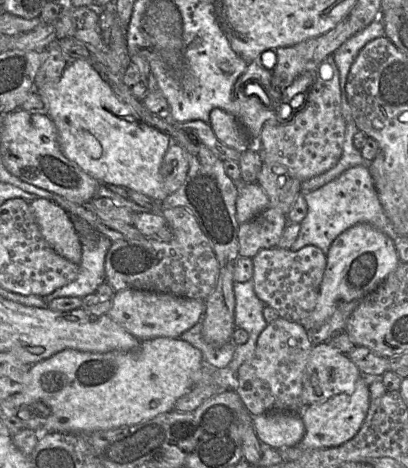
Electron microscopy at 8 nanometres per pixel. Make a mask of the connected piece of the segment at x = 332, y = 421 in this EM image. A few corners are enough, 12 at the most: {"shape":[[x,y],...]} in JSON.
{"shape":[[369,378],[352,391],[298,412],[305,433],[296,446],[344,444],[362,426]]}

